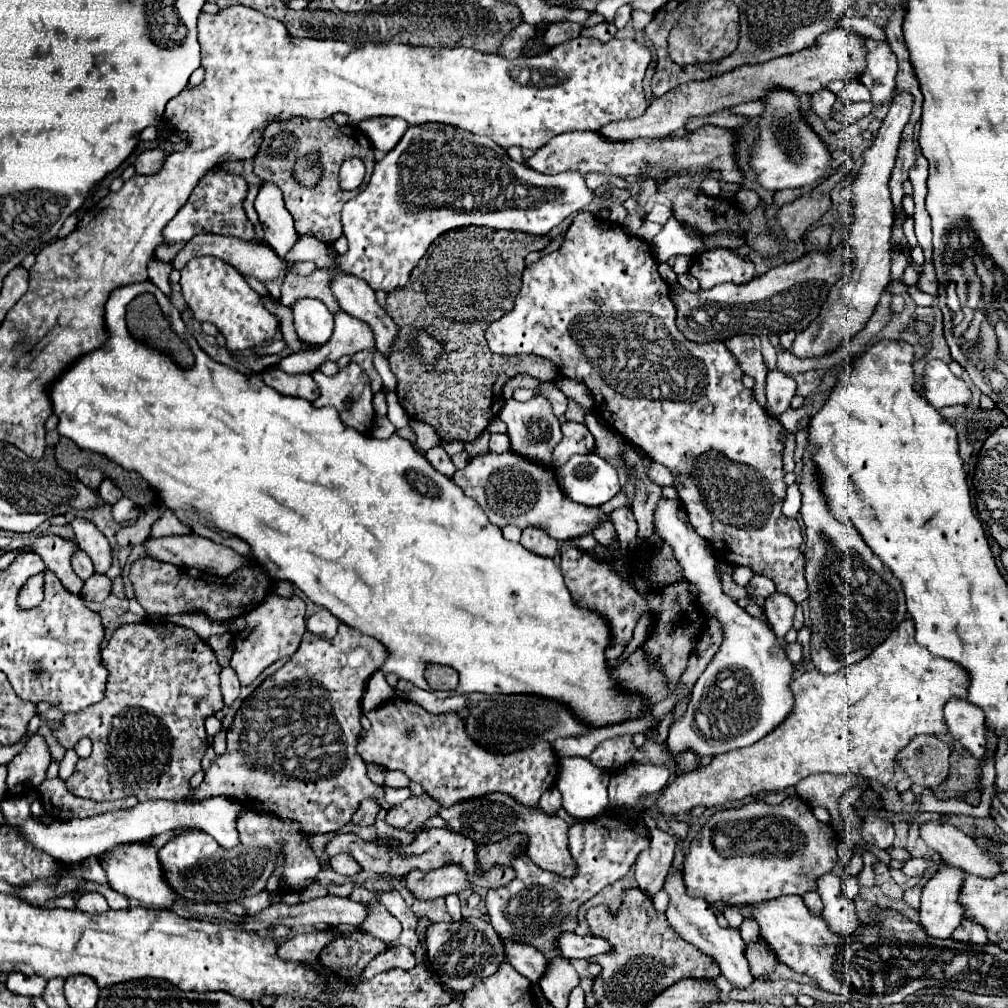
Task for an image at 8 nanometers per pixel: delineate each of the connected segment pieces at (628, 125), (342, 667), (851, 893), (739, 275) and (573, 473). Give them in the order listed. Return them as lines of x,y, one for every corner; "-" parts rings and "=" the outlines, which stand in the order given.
840,26
836,30
830,30
828,34
822,34
816,40
816,46
804,48
792,56
774,58
774,60
764,62
764,64
740,66
740,68
734,68
734,70
718,76
718,78
680,84
678,88
666,92
660,98
652,96
648,110
640,118
610,122
600,132
608,134
608,138
616,138
616,140
666,138
674,130
684,128
690,118
708,116
708,114
714,114
722,108
760,98
760,94
764,94
762,90
768,90
768,86
788,86
790,90
796,90
798,94
806,94
806,92
816,92
816,90
826,88
826,84
830,80
836,80
836,78
840,78
840,80
858,78
864,74
864,68
868,64
868,60
866,60
868,50
866,50
864,42
866,42
864,36
=
340,622
340,628
332,640
306,632
298,652
242,702
232,726
228,728
228,748
222,756
216,756
206,770
202,784
194,790
194,802
202,802
218,794
234,798
244,804
246,810
298,822
304,834
340,830
346,822
350,822
360,800
368,796
374,796
380,806
388,810
390,804
384,802
382,788
368,778
364,762
356,752
358,734
362,730
360,700
368,678
380,670
388,656
390,652
382,642
360,634
344,622
=
848,876
844,882
842,882
842,894
848,898
848,900
854,900
858,896
858,882
854,876
=
712,248
694,256
688,272
700,282
702,290
708,290
724,282
750,282
754,278
754,264
750,258
738,256
732,248
=
598,454
572,456
556,468
556,480
570,500
584,506
600,506
620,492
616,468

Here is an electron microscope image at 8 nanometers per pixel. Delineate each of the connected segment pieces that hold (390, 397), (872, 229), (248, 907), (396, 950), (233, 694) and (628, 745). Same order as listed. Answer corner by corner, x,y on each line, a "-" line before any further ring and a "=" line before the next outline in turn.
382,386
382,392
384,392
386,402
388,402
388,420
390,420
396,428
404,428
404,426
408,426
410,418
408,418
408,414
404,412
404,408
400,406
396,392
394,392
394,390
388,390
386,386
=
896,90
890,110
878,130
878,136
874,138
874,144
864,152
864,164
858,172
858,180
852,186
854,192
854,222
846,229
846,263
848,272
844,278
830,290
828,300
824,304
824,310
816,320
810,322
810,326
800,332
788,350
790,354
799,358
817,358
822,354
834,352
838,346
848,342
852,336
856,336
870,316
874,314
874,308
880,300
882,290
890,284
890,232
894,222
894,204
888,190
890,172
896,160
896,150
900,142
900,134
904,126
910,120
912,114
914,96
908,90
=
262,890
262,892
254,894
254,896
240,898
240,900
238,900
238,904
242,904
242,906
244,906
246,914
252,914
252,916
256,916
256,914
260,914
264,908
272,906
272,894
270,894
268,890
=
388,946
388,950
384,954
378,954
376,958
372,958
372,962
364,968
362,978
364,980
370,980
376,974
386,972
386,970
392,970
392,968
410,970
414,966
416,966
414,954
408,948
404,948
404,946
=
229,665
222,669
220,674
220,687
224,704
232,704
240,694
241,684
234,669
=
618,736
618,738
602,742
588,756
588,760
592,760
596,766
600,766
606,772
614,772
622,768
624,764
632,762
634,752
636,752
636,746
632,744
632,736

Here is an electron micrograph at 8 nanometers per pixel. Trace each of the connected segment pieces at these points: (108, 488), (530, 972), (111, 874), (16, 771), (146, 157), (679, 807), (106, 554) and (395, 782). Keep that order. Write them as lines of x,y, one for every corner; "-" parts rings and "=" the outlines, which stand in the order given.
108,478
102,480
102,484
100,484
100,488
98,488
98,494
102,496
102,500
104,500
106,504
114,504
116,500
122,498
122,492
120,492
=
510,938
502,940
504,950
506,950
506,958
508,962
520,972
526,974
530,982
538,982
538,978
544,974
548,958
544,954
540,954
540,950
536,950
530,944
522,944
522,942
514,942
=
130,844
130,846
116,846
114,850
116,854
108,854
108,858
104,858
102,868
106,870
108,882
116,892
124,894
126,898
134,898
144,906
154,908
166,908
178,900
178,894
166,880
166,874
158,860
158,852
152,846
=
34,732
20,754
8,764
8,792
34,792
46,780
46,770
52,762
50,748
38,732
=
148,148
144,152
138,154
136,158
136,172
138,174
154,174
156,170
160,170
162,162
164,162
166,152
162,152
160,148
=
906,618
888,640
884,640
870,656
862,662
846,666
834,674
822,674
818,670
804,672
796,680
790,682
790,690
794,694
794,706
784,722
780,722
770,734
754,742
752,746
730,750
726,754
718,754
704,768
694,772
684,772
674,778
656,798
656,810
664,816
688,814
696,806
716,808
726,804
740,804
750,796
758,796
760,792
778,792
784,788
796,786
800,780
812,774
860,774
868,780
878,780
888,784
894,778
896,754
908,746
914,736
932,734
938,736
948,732
942,722
942,706
958,696
966,698
968,674
956,662
932,656
928,650
916,644
914,640
914,622
=
74,518
70,526
74,530
78,546
92,558
96,572
106,574
112,564
112,548
106,536
96,528
92,520
86,520
86,518
=
388,770
386,772
386,786
392,786
392,788
402,788
402,786
408,786
408,776
404,772
398,772
398,770

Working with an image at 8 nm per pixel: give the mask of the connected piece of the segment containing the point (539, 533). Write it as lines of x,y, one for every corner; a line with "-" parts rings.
528,526
522,530
522,538
520,538
520,544
538,554
538,556
546,556
546,558
554,558
558,554
558,540
550,538
548,534
544,534
544,530
540,528
534,528
534,526

